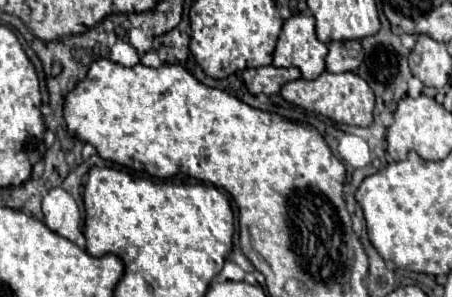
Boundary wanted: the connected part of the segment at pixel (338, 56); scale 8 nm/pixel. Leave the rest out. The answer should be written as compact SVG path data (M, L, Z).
M358 40L328 44L328 56L326 56L326 70L328 72L336 72L336 74L354 72L362 60L364 60L364 50Z

